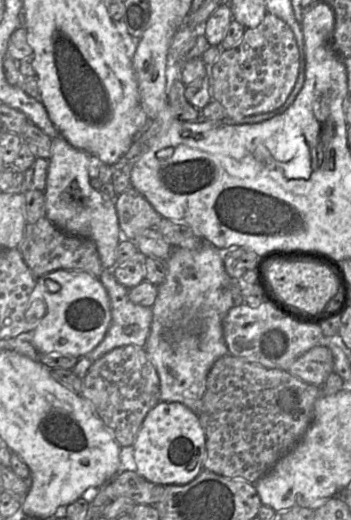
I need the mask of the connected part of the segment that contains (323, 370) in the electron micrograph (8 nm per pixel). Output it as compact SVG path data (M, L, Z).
M318 345L299 356L288 368L289 373L300 380L320 386L333 372L332 352L326 346Z

